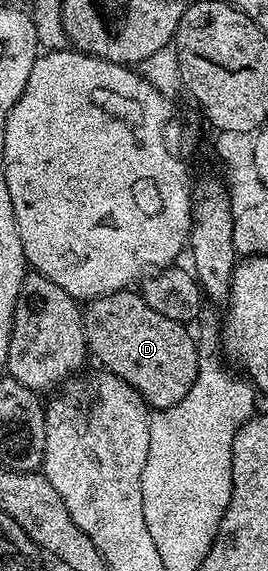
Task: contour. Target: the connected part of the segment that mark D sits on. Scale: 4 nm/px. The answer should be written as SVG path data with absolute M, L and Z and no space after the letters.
M122 289L118 293L95 297L85 306L82 322L93 360L95 357L105 372L115 373L120 379L124 379L124 383L132 386L145 399L151 410L172 407L177 401L184 399L192 383L196 383L199 342L192 339L189 328L183 322L168 319L168 315L160 315L160 311L152 311L141 292Z

